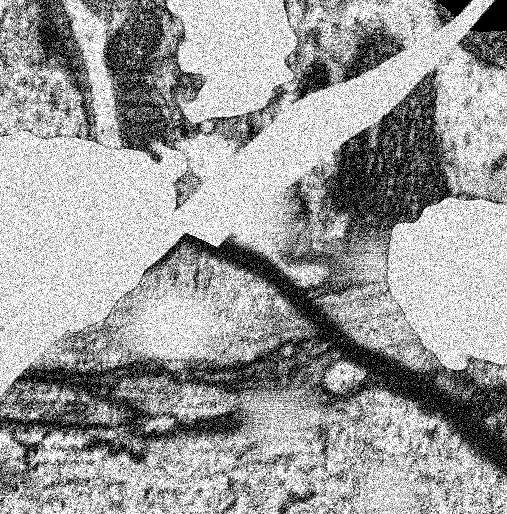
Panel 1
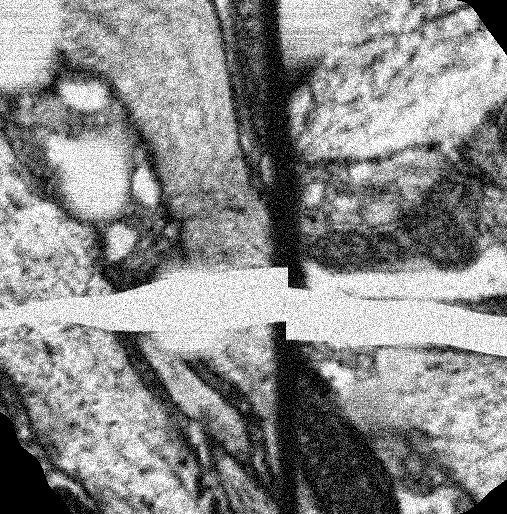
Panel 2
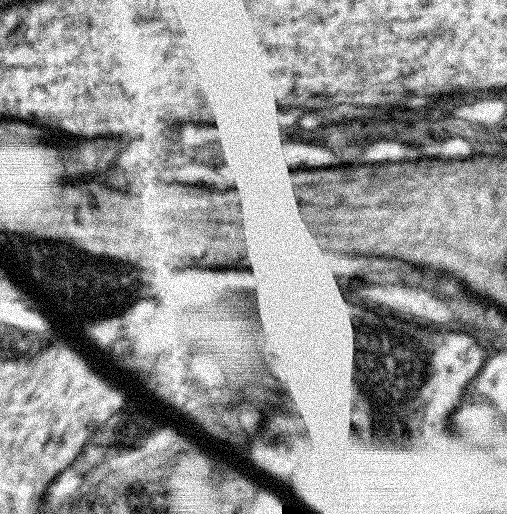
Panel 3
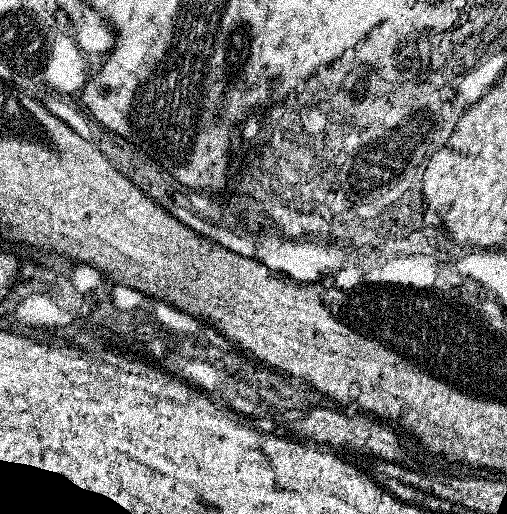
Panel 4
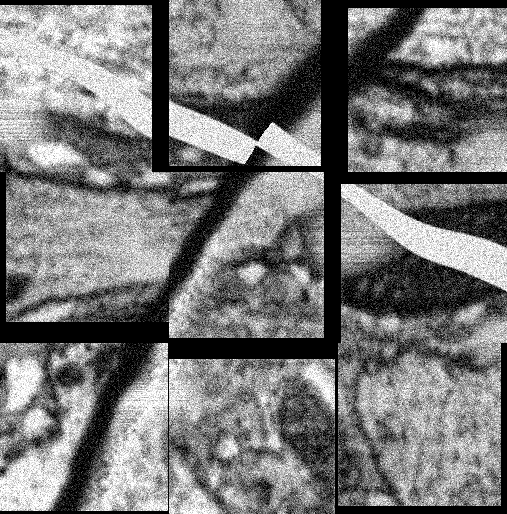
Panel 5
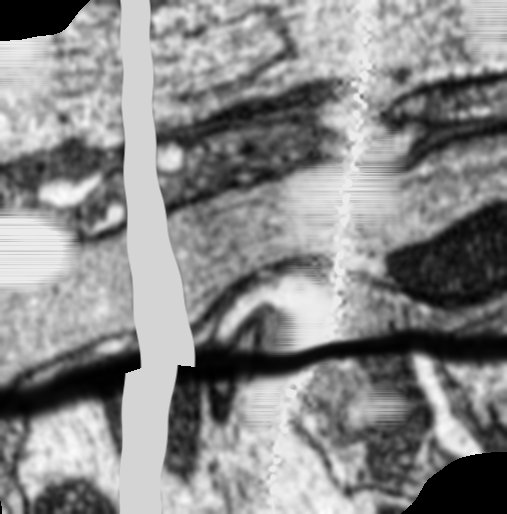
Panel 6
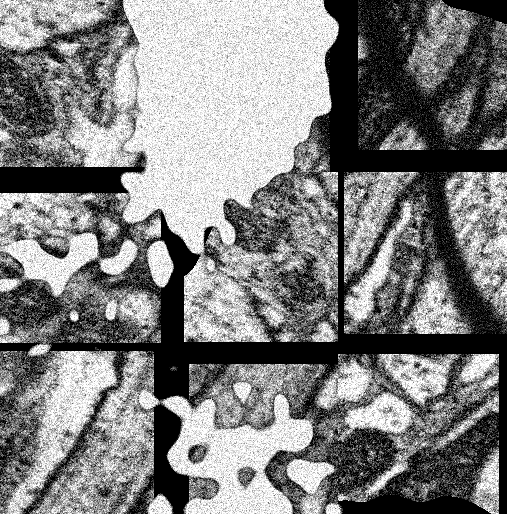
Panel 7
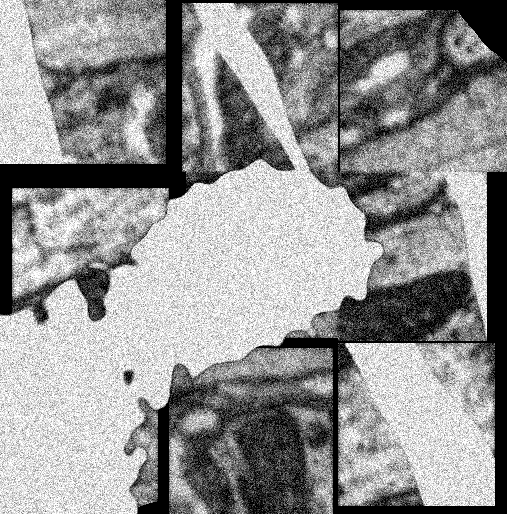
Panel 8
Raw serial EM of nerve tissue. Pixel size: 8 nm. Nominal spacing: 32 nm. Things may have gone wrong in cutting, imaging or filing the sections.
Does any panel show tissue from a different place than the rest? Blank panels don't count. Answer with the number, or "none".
none

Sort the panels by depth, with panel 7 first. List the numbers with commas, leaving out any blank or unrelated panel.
7, 3, 4, 5, 8, 6, 1, 2

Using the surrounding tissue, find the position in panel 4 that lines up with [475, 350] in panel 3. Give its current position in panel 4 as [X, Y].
[93, 104]

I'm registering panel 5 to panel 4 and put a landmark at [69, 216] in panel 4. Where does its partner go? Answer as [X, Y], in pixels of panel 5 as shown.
[71, 221]

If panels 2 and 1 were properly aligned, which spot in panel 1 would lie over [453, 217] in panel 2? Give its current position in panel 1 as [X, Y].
[136, 37]

